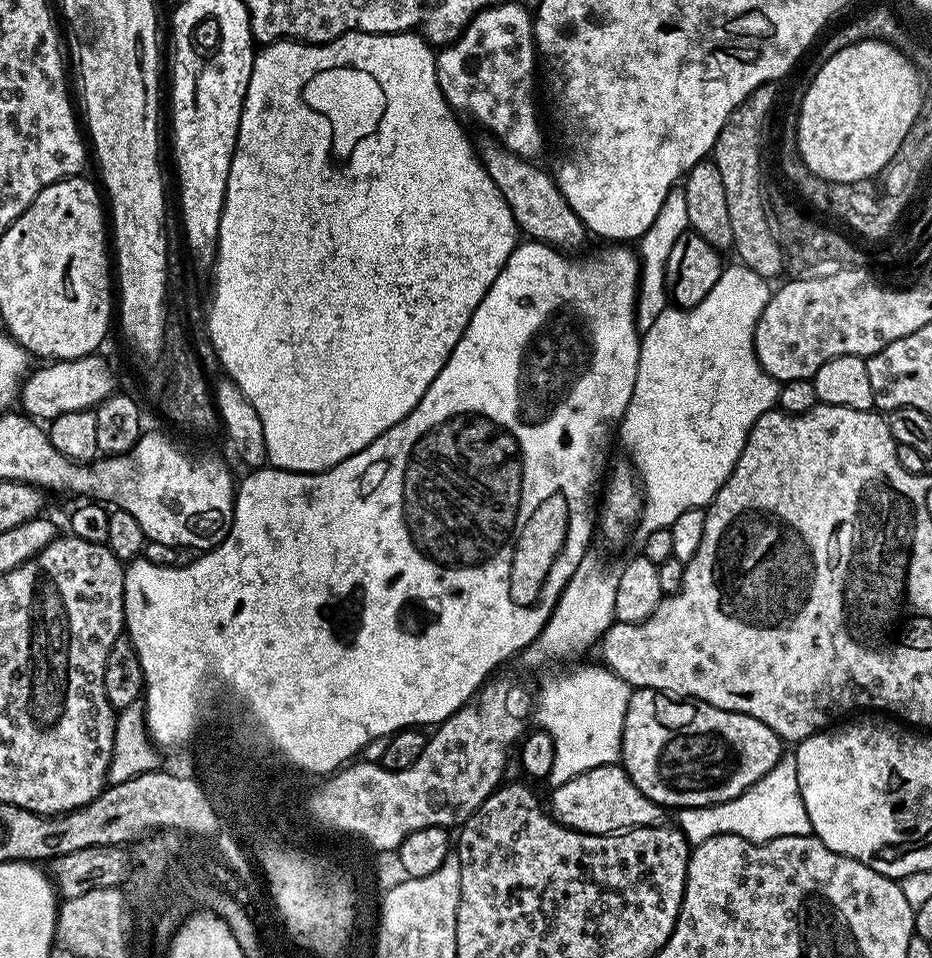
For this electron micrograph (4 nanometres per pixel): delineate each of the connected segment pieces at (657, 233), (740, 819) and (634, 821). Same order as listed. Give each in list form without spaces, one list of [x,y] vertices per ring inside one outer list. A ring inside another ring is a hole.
[[[674,186],[668,192],[665,202],[662,204],[658,216],[654,218],[650,228],[640,237],[637,245],[638,259],[641,264],[641,276],[638,285],[636,303],[636,326],[641,333],[654,326],[655,319],[662,314],[670,302],[667,284],[665,282],[665,266],[669,261],[670,251],[678,238],[685,235],[689,224],[685,192],[681,187]]]
[[[792,754],[781,755],[779,762],[754,786],[750,786],[738,798],[730,802],[712,804],[709,808],[681,808],[675,813],[675,823],[695,846],[722,834],[734,834],[747,840],[763,842],[783,836],[811,836],[812,823],[806,814],[802,794],[798,786],[798,766]]]
[[[619,763],[594,766],[594,770],[586,770],[570,778],[570,782],[557,784],[551,790],[551,815],[558,823],[575,832],[606,836],[626,832],[629,828],[645,828],[651,824],[659,824],[662,820],[661,805],[646,798],[646,794],[642,794],[638,786],[634,786],[628,772]]]

